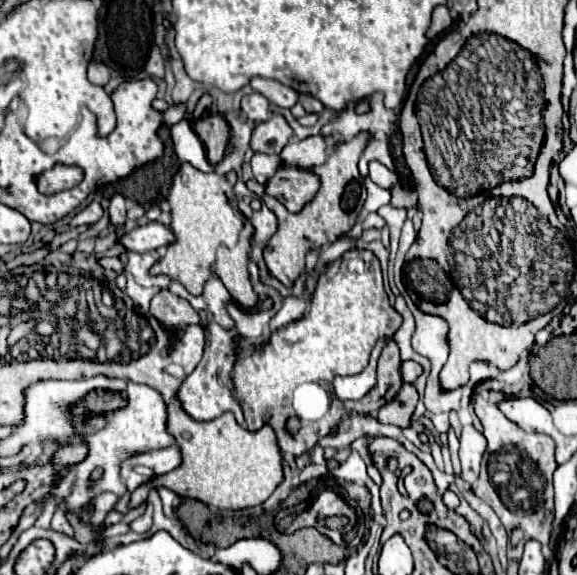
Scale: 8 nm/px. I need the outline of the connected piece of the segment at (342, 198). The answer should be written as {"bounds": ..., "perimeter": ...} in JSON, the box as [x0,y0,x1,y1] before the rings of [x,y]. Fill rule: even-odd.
{"bounds":[247,133,369,287],"perimeter":[[[359,133],[357,137],[353,137],[353,141],[343,141],[325,161],[325,165],[321,167],[309,167],[309,171],[313,171],[319,177],[319,191],[315,193],[315,197],[311,199],[311,203],[307,203],[299,213],[289,213],[283,203],[279,203],[277,199],[269,197],[265,193],[265,185],[259,185],[255,179],[247,181],[247,187],[259,195],[259,199],[263,199],[263,203],[277,215],[279,219],[279,229],[277,233],[271,237],[271,241],[265,247],[265,263],[267,269],[287,287],[293,285],[293,281],[303,273],[305,269],[305,253],[311,249],[319,249],[325,243],[335,243],[339,239],[339,235],[347,233],[359,217],[359,211],[363,207],[365,201],[365,187],[363,187],[363,177],[359,175],[357,163],[359,157],[363,155],[365,147],[369,141],[369,133]]]}

